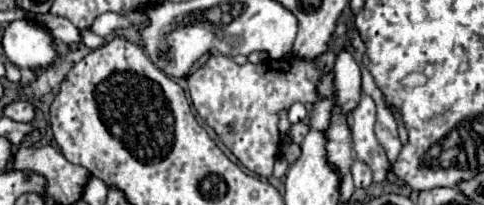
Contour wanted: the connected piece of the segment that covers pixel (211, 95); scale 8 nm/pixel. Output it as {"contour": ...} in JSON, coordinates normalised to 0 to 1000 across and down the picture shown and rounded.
{"contour":[[[686,244],[655,273],[651,293],[605,283],[605,322],[597,293],[564,293],[556,322],[519,302],[494,322],[461,263],[440,263],[390,380],[395,488],[407,556],[448,644],[461,702],[506,820],[543,868],[560,868],[564,800],[579,761],[576,546],[597,537],[610,498],[655,498],[661,478],[655,410],[667,356],[688,332],[690,302]]]}

